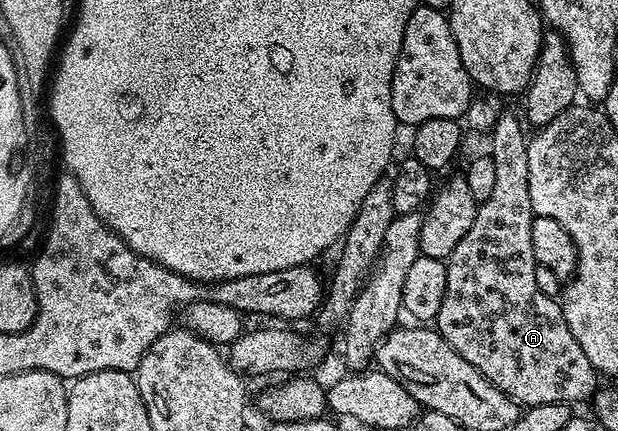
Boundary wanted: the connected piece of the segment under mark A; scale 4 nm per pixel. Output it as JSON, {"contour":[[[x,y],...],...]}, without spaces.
{"contour":[[[504,113],[489,132],[489,154],[495,166],[495,188],[489,201],[479,204],[477,217],[473,217],[469,233],[461,237],[457,249],[453,249],[445,261],[445,301],[433,323],[442,339],[457,354],[465,357],[473,369],[480,371],[490,383],[501,389],[501,393],[516,403],[527,407],[550,403],[578,405],[582,399],[587,401],[594,396],[601,379],[589,357],[585,357],[581,345],[577,345],[577,337],[569,333],[562,306],[556,300],[545,297],[537,285],[537,264],[533,257],[533,221],[536,213],[529,201],[529,135],[523,132],[524,120],[520,116],[519,119]]]}

